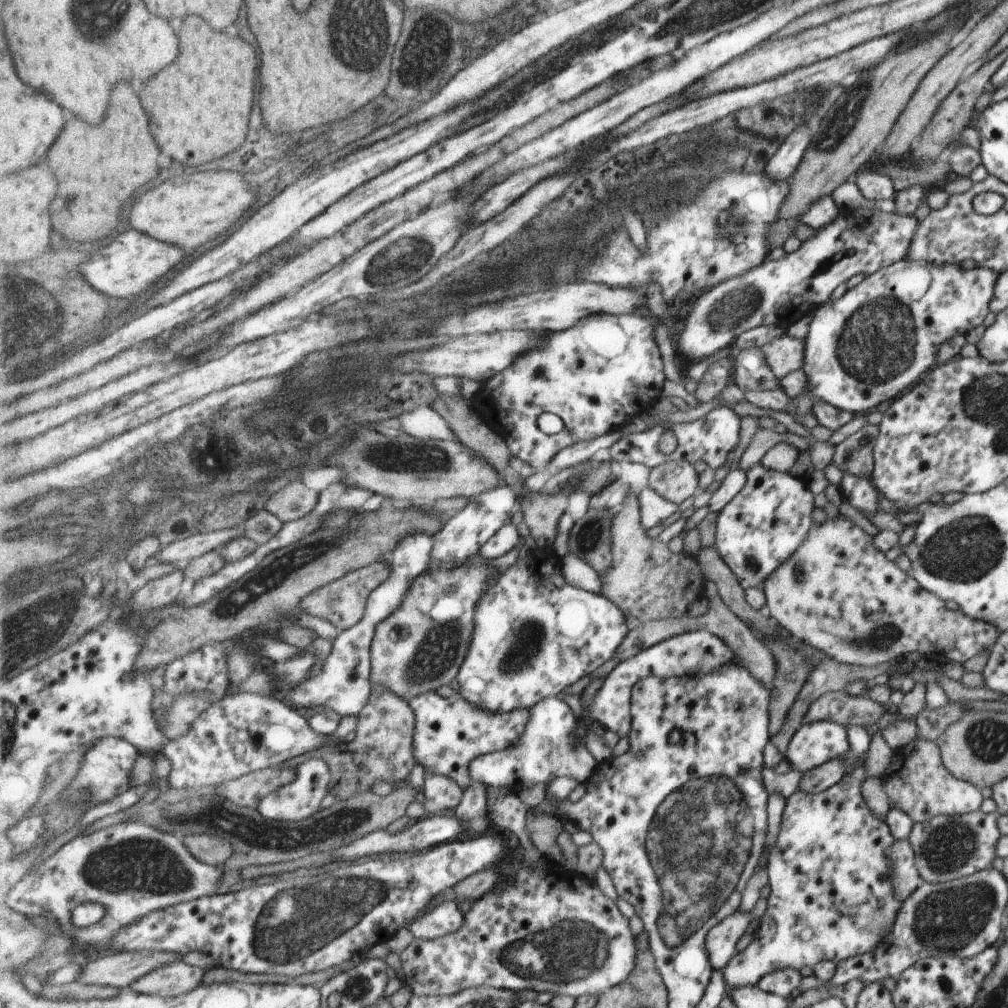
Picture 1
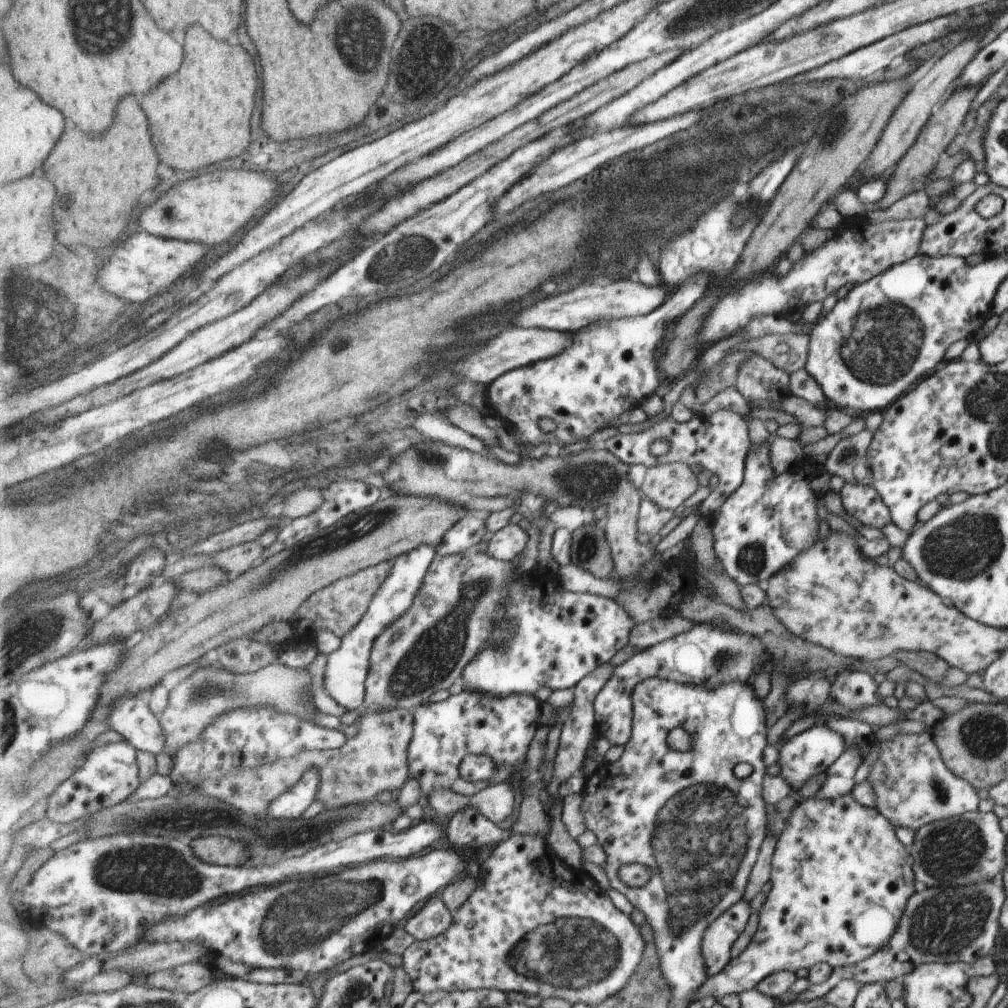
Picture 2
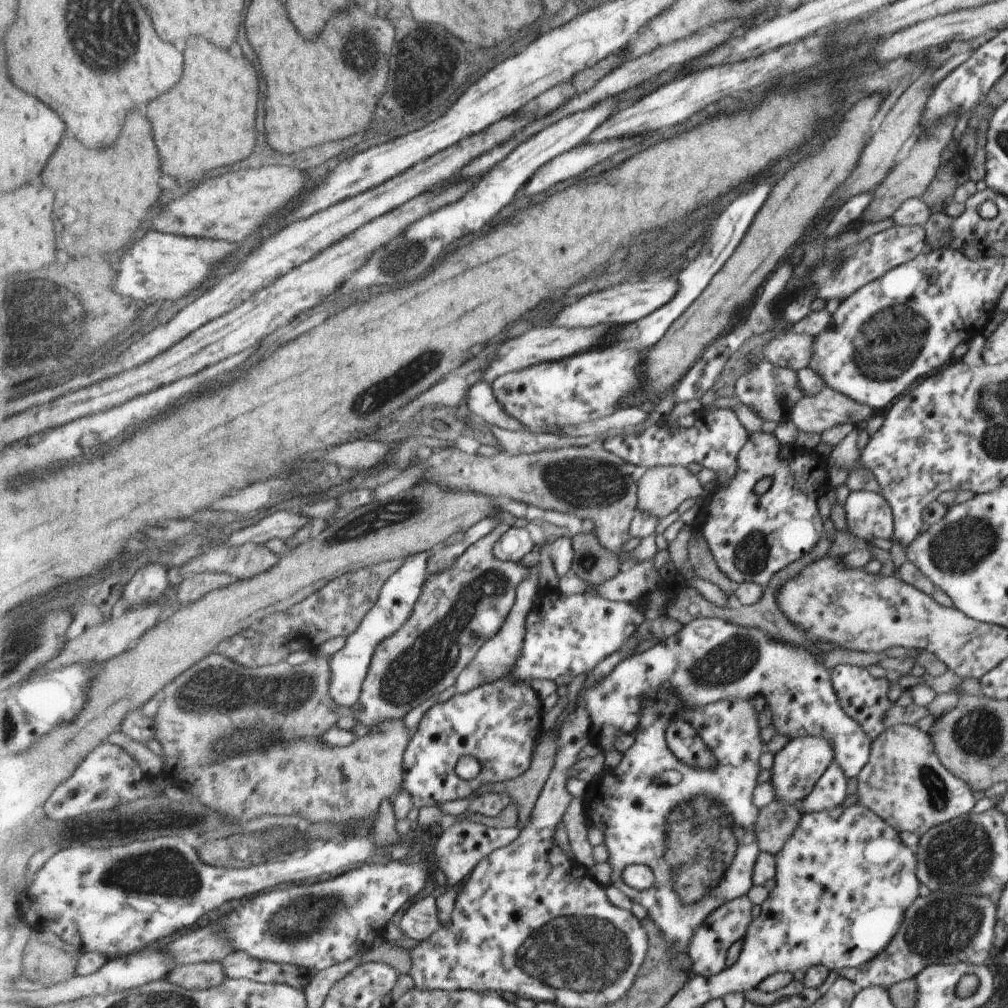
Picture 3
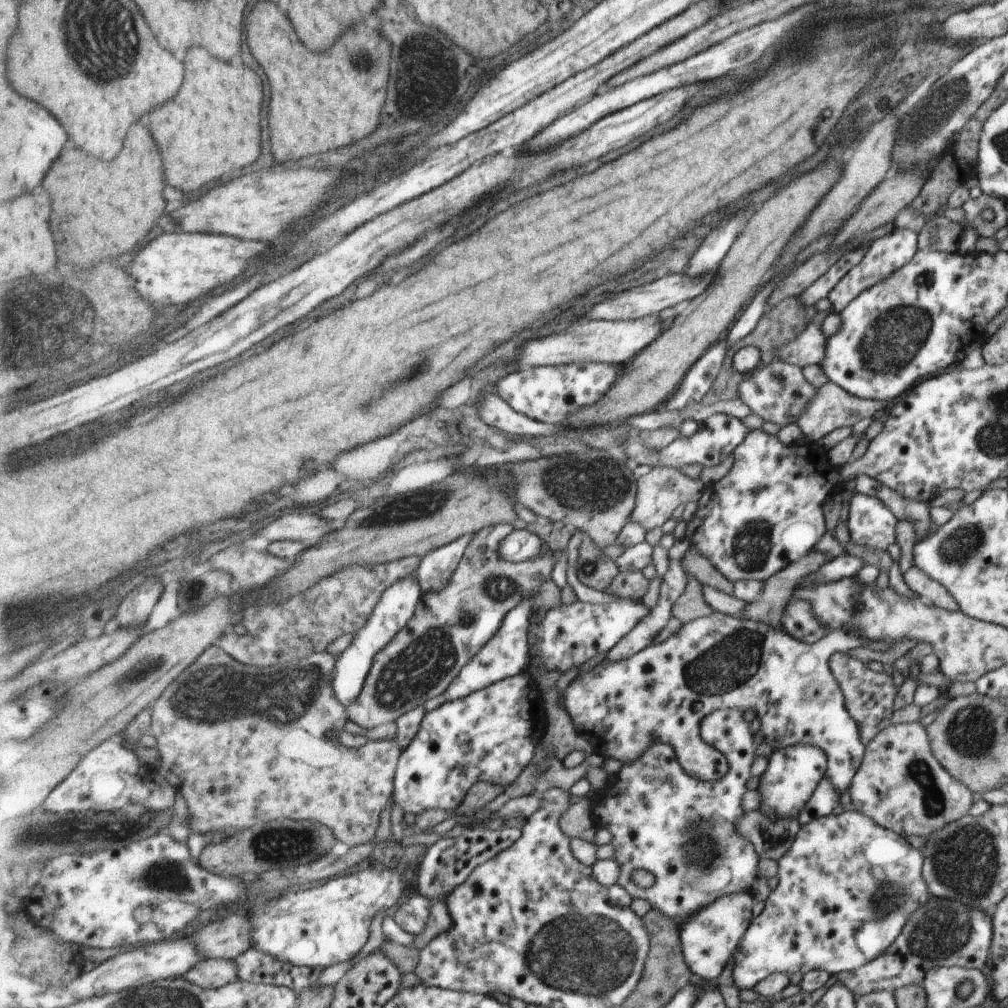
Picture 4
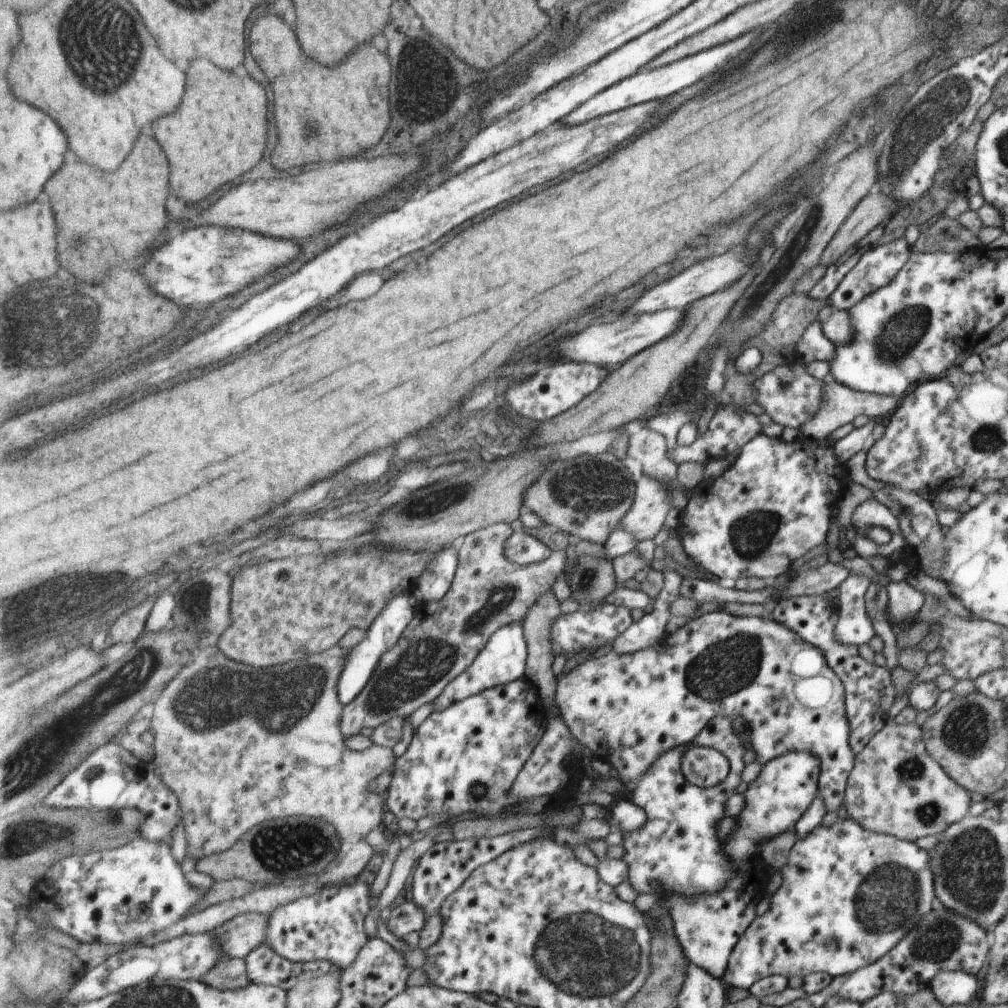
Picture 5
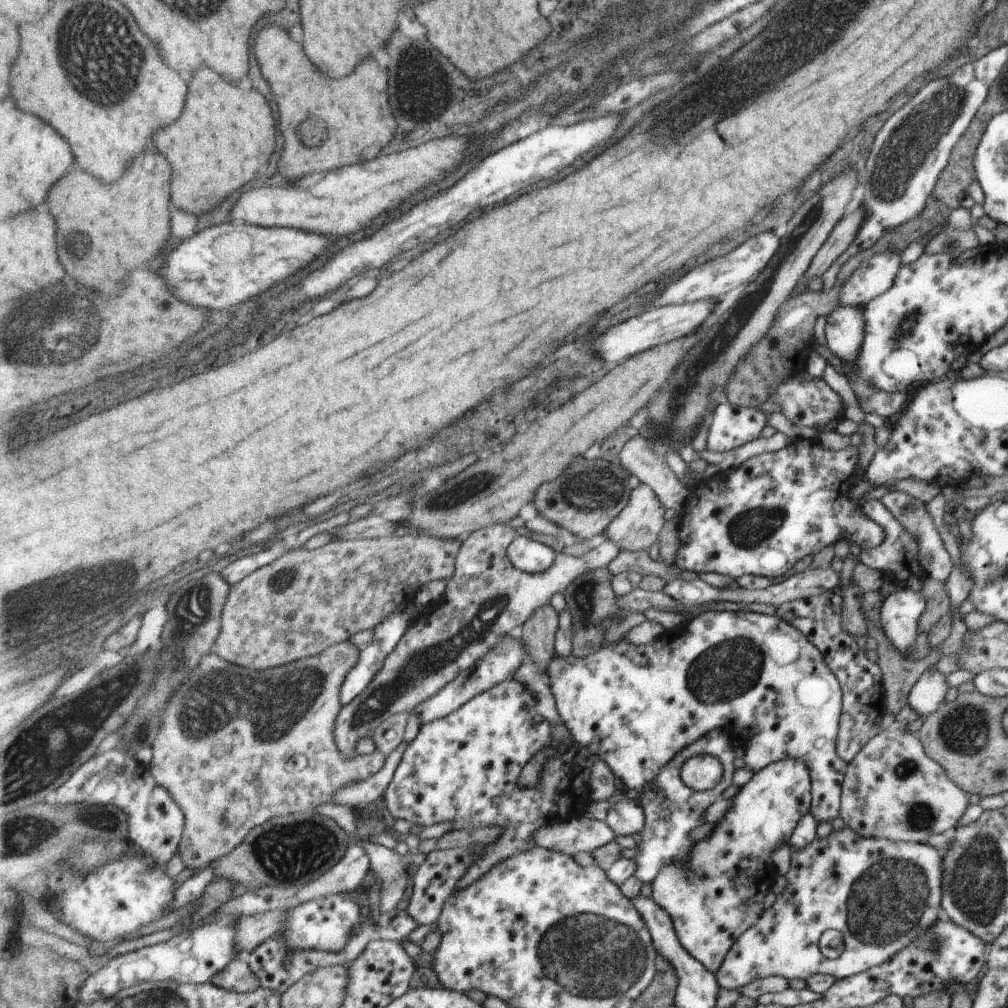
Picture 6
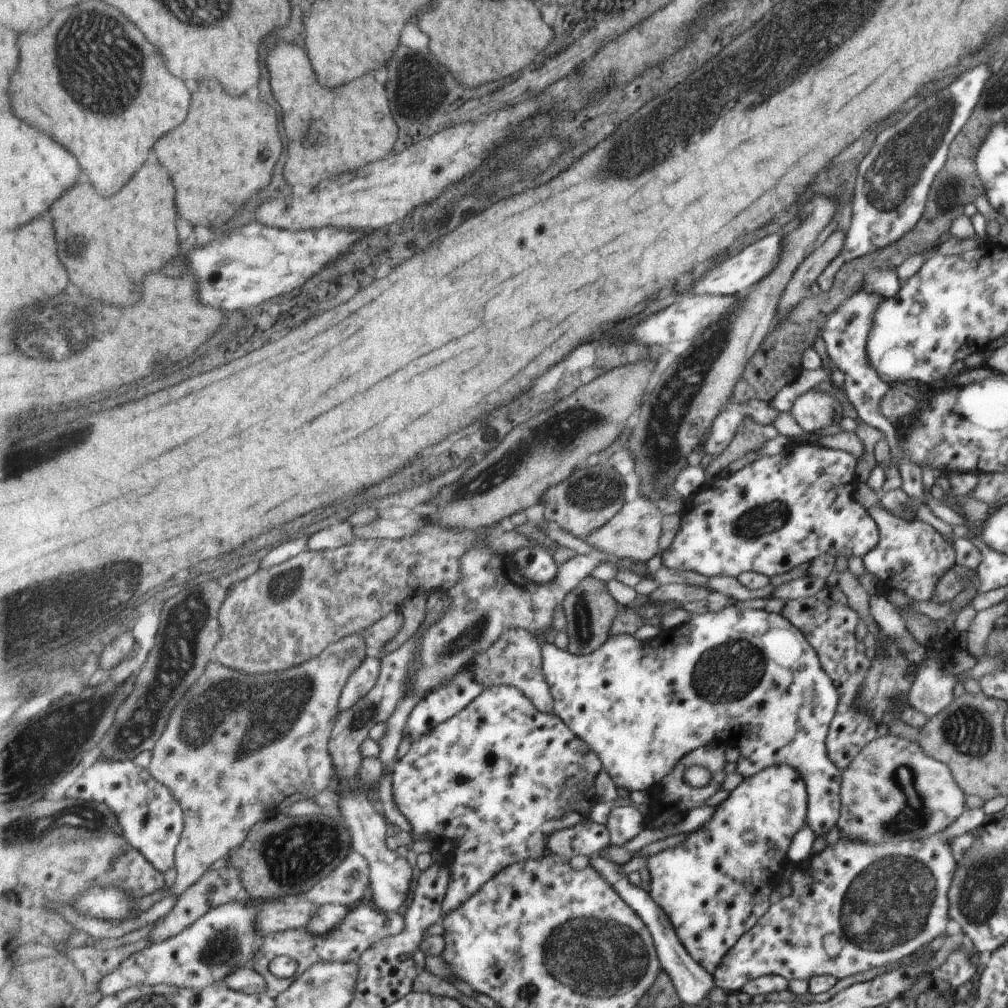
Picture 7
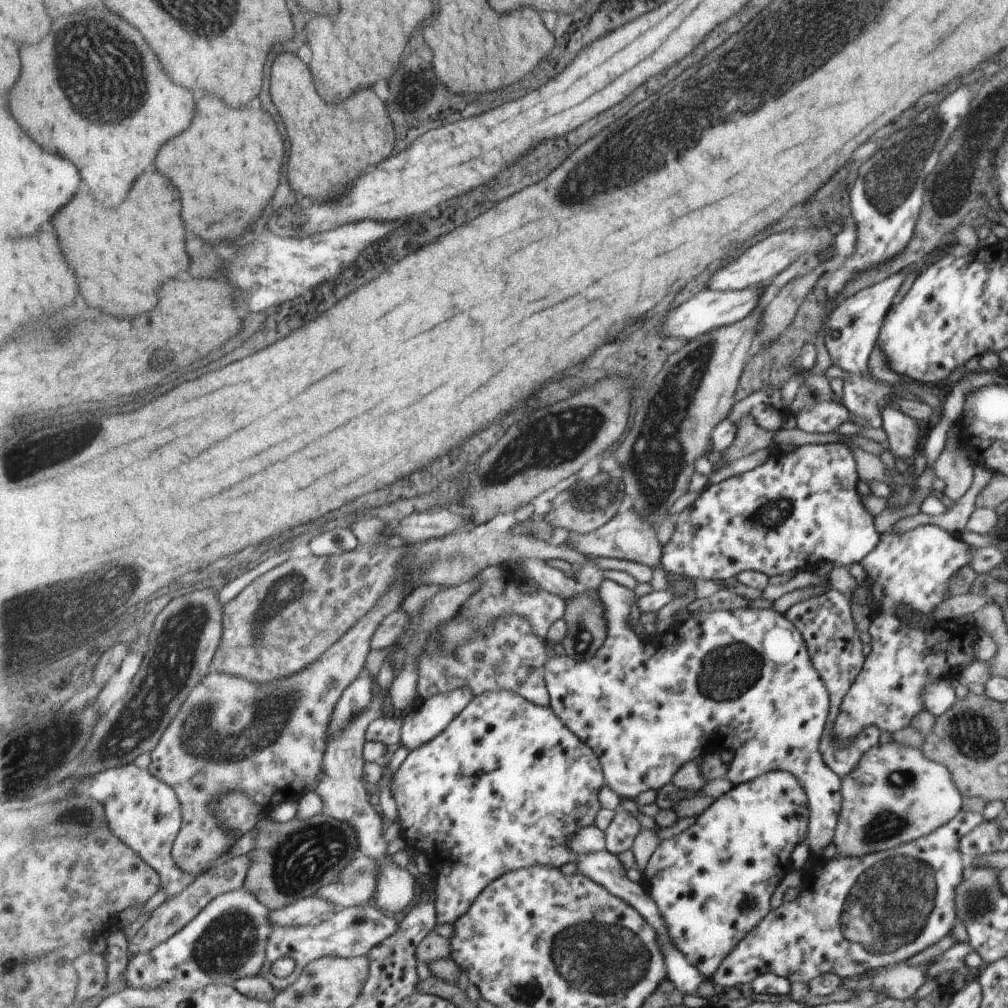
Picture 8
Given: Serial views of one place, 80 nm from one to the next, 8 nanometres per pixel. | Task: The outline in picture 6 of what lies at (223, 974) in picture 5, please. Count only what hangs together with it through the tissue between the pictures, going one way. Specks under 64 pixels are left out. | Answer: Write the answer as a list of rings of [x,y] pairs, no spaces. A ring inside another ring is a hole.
[[[236,959],[213,980],[215,986],[239,993],[253,992],[261,987],[260,978],[245,962]]]

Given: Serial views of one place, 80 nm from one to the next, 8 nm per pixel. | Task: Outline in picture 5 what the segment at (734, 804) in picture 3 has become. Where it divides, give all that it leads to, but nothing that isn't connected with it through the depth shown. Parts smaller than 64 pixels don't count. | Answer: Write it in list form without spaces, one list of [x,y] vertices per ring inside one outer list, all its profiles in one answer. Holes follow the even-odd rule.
[[[717,716],[713,718],[713,722],[709,722],[709,726],[697,734],[692,742],[697,747],[709,747],[719,752],[728,764],[728,774],[720,784],[712,788],[697,787],[685,780],[680,762],[686,752],[685,747],[676,747],[669,750],[661,757],[657,758],[657,763],[650,769],[641,779],[633,783],[624,783],[624,797],[632,800],[647,814],[647,821],[644,826],[633,833],[623,833],[623,846],[627,853],[623,858],[630,869],[629,882],[638,894],[651,893],[656,898],[660,898],[659,891],[666,891],[667,895],[676,894],[676,897],[690,895],[698,897],[704,893],[717,893],[728,885],[729,881],[735,880],[738,873],[736,872],[736,863],[724,854],[723,842],[715,837],[715,824],[723,818],[723,808],[729,796],[735,796],[737,790],[741,790],[741,786],[745,786],[745,782],[741,780],[741,772],[743,768],[749,764],[749,746],[745,746],[745,742],[740,742],[738,734],[734,734],[729,720],[731,716]],[[653,882],[660,883],[658,888],[653,886]]]

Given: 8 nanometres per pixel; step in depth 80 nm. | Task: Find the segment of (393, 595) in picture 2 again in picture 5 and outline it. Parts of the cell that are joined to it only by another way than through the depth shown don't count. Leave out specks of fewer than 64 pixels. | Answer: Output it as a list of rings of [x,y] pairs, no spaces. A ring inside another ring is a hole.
[[[406,591],[391,599],[386,609],[372,623],[369,630],[367,630],[365,640],[362,640],[354,649],[349,651],[348,661],[343,669],[342,677],[338,682],[338,694],[341,697],[341,702],[348,705],[361,694],[364,686],[373,678],[372,674],[379,667],[382,656],[388,650],[391,650],[396,645],[396,642],[399,642],[407,626],[415,619],[417,605],[413,592]]]

